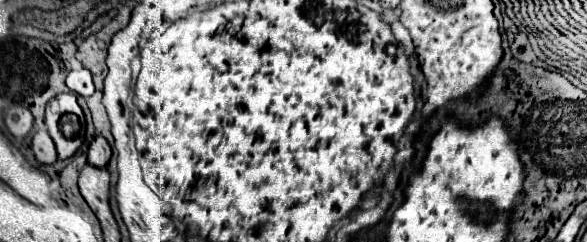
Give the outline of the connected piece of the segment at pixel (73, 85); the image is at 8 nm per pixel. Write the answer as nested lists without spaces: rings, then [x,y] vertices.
[[[88,69],[70,71],[66,77],[66,85],[70,91],[74,91],[82,97],[90,97],[94,93],[94,81],[92,81],[92,73]]]

